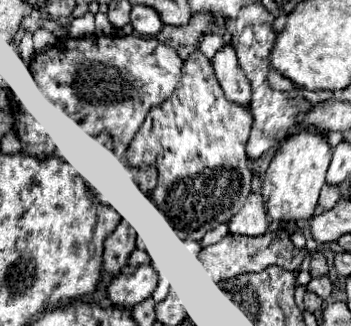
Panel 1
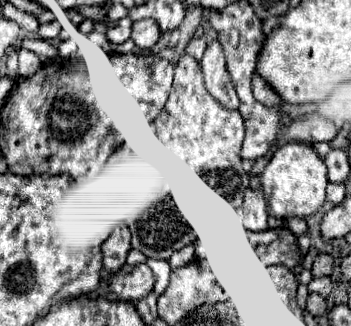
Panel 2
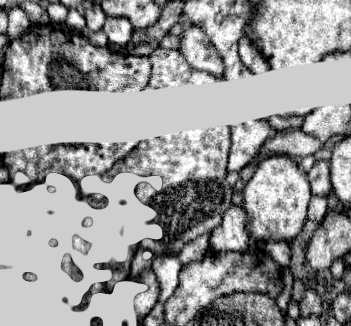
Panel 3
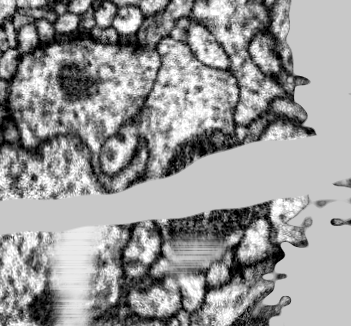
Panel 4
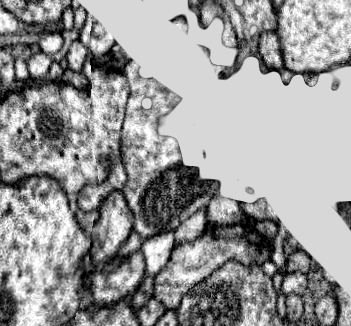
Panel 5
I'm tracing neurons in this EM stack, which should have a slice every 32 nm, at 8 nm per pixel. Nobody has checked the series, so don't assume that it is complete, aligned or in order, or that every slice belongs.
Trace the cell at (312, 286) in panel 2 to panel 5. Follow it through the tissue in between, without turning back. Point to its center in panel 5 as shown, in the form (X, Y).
(296, 283)

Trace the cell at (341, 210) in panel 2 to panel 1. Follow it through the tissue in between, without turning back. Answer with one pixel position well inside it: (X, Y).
(328, 228)

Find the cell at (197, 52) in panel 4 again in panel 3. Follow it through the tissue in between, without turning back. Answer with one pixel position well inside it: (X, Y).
(195, 45)

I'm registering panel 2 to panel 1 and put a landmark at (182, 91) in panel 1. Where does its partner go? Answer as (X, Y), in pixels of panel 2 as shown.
(172, 106)

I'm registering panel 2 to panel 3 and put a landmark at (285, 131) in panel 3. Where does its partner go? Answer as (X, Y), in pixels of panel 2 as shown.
(298, 118)

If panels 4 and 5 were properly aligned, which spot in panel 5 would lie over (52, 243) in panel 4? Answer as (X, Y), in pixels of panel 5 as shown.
(17, 243)

